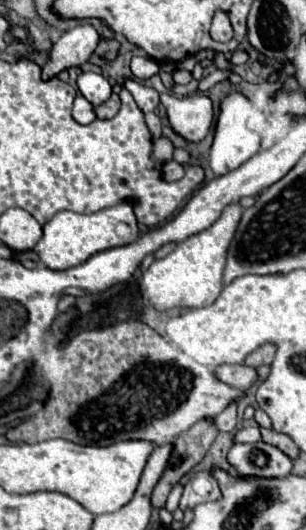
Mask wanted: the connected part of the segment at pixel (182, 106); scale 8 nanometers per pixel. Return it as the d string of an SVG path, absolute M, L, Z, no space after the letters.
M203 92L183 98L161 94L161 102L167 108L173 130L179 132L187 142L199 142L207 136L213 124L213 102L209 96Z

